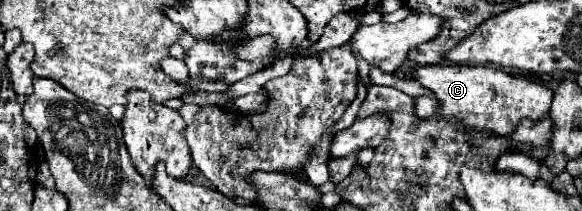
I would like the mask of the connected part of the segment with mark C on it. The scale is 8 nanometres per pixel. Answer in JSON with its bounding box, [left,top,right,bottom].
[414,65,554,135]

